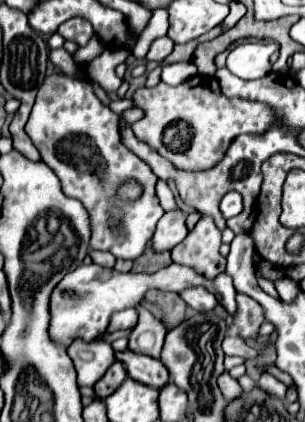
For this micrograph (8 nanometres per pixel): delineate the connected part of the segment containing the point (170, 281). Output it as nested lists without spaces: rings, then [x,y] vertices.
[[[89,264],[89,266],[79,266],[77,270],[69,272],[53,290],[51,294],[51,326],[49,326],[49,334],[55,342],[69,346],[69,342],[73,342],[73,338],[83,338],[83,340],[93,340],[99,338],[105,332],[105,326],[109,326],[109,316],[113,312],[125,310],[125,308],[133,308],[141,302],[141,298],[145,296],[147,290],[157,288],[157,290],[169,290],[169,292],[183,292],[185,288],[191,286],[205,286],[211,294],[219,296],[219,304],[227,310],[227,314],[235,314],[235,288],[233,288],[233,280],[229,278],[229,274],[221,272],[215,278],[205,278],[203,274],[195,272],[189,266],[181,266],[181,264],[171,264],[155,274],[133,274],[133,272],[117,272],[113,268],[101,268],[97,264]]]

